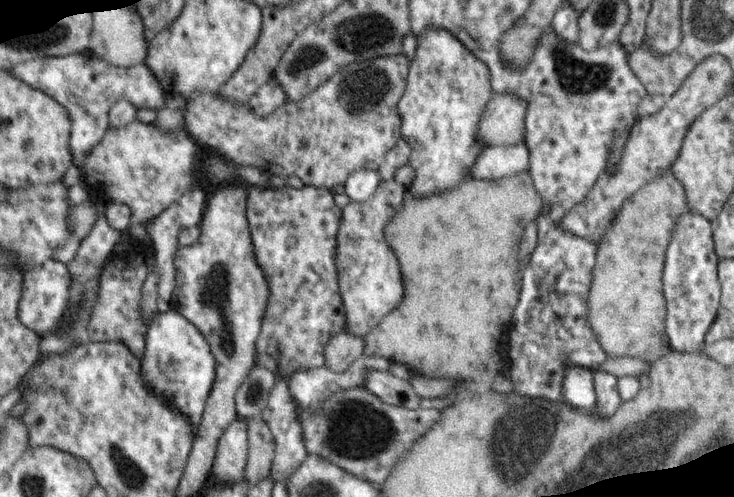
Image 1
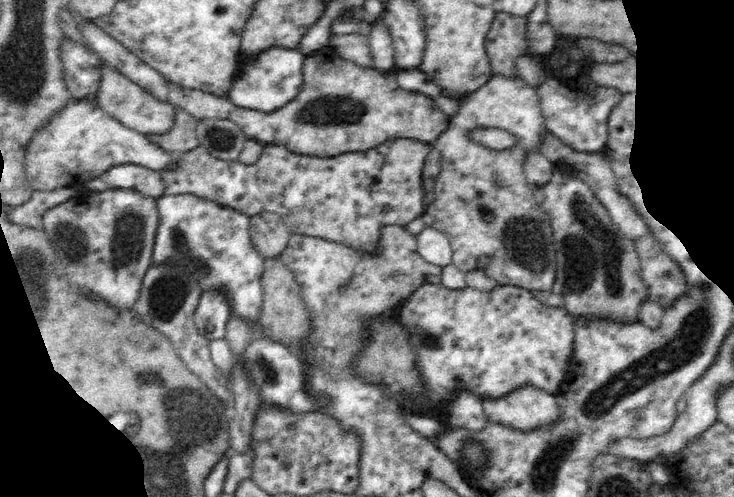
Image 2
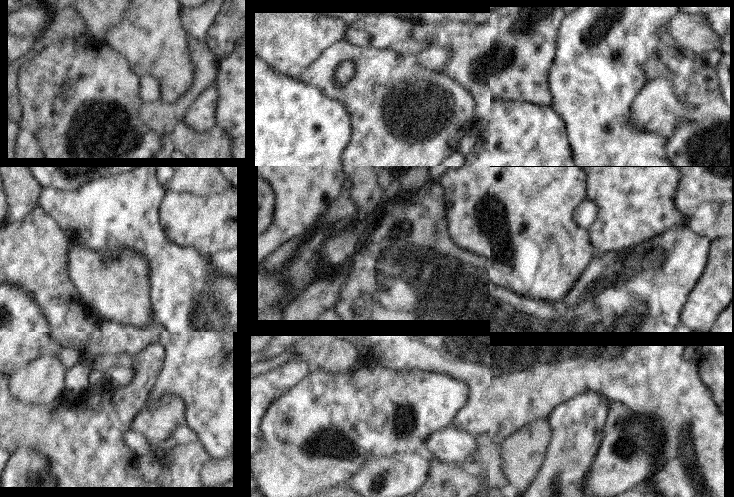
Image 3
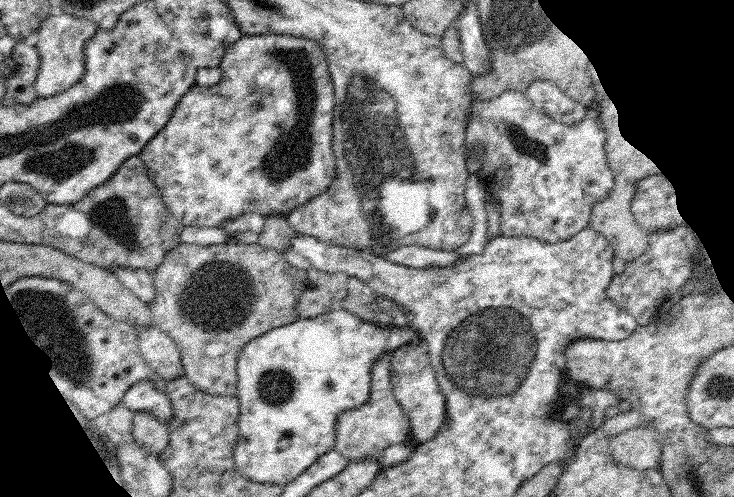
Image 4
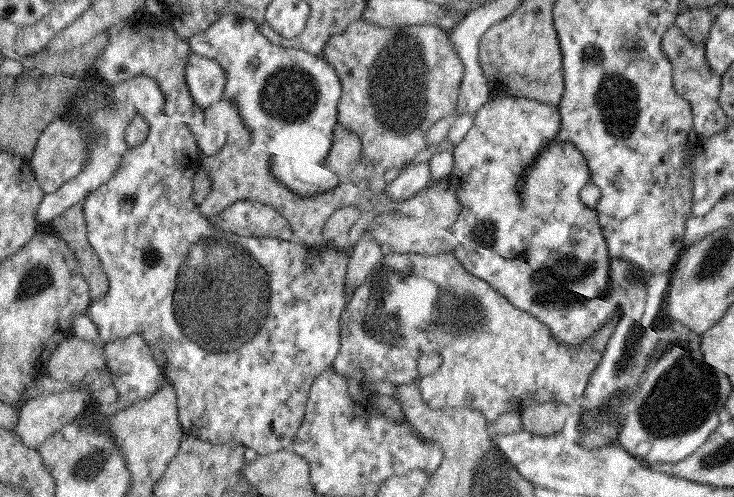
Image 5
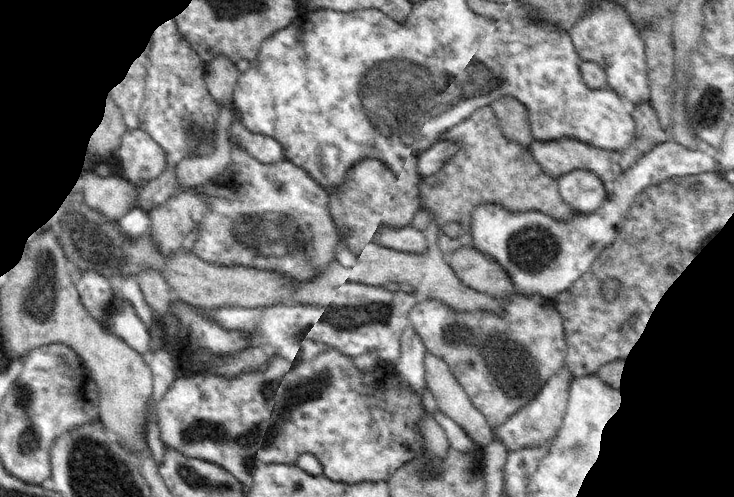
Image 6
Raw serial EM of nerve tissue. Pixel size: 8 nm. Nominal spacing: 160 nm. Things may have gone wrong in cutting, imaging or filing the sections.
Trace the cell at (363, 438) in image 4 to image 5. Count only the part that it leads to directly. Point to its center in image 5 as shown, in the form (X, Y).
(248, 159)

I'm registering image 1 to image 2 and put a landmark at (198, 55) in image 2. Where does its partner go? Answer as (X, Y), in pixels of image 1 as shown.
(172, 416)

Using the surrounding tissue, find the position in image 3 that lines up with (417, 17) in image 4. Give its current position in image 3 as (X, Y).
(526, 427)

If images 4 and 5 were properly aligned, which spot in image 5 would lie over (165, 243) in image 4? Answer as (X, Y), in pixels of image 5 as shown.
(467, 75)

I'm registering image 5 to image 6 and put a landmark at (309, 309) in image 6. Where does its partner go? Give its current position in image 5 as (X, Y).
(444, 277)

